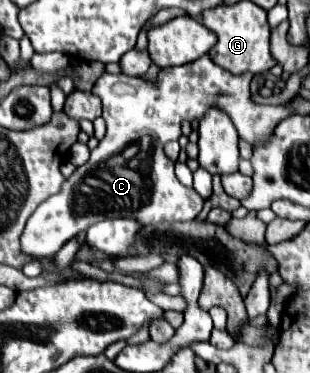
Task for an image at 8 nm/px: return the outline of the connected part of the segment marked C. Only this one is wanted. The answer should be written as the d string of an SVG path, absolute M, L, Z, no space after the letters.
M207 54L197 58L195 62L183 64L183 66L171 66L163 68L157 76L157 82L145 82L143 78L131 78L125 74L107 74L103 72L99 80L93 86L93 94L97 94L103 100L103 118L107 122L107 134L99 142L95 150L91 150L91 158L79 166L61 186L61 192L47 198L37 206L37 210L31 214L31 218L25 224L25 230L21 234L21 248L25 254L33 256L45 256L55 254L65 242L75 238L79 232L85 232L91 224L105 218L133 218L141 224L157 224L157 222L187 222L195 220L197 214L203 208L203 198L193 190L183 186L177 176L173 174L173 162L165 156L165 144L171 140L179 140L181 136L181 122L187 118L203 118L203 114L211 106L223 108L229 118L233 120L239 136L247 140L249 144L255 144L259 140L265 140L275 124L279 124L283 118L291 116L293 110L289 104L277 104L277 106L263 106L251 102L249 94L249 82L253 74L231 74L223 68L219 68Z

